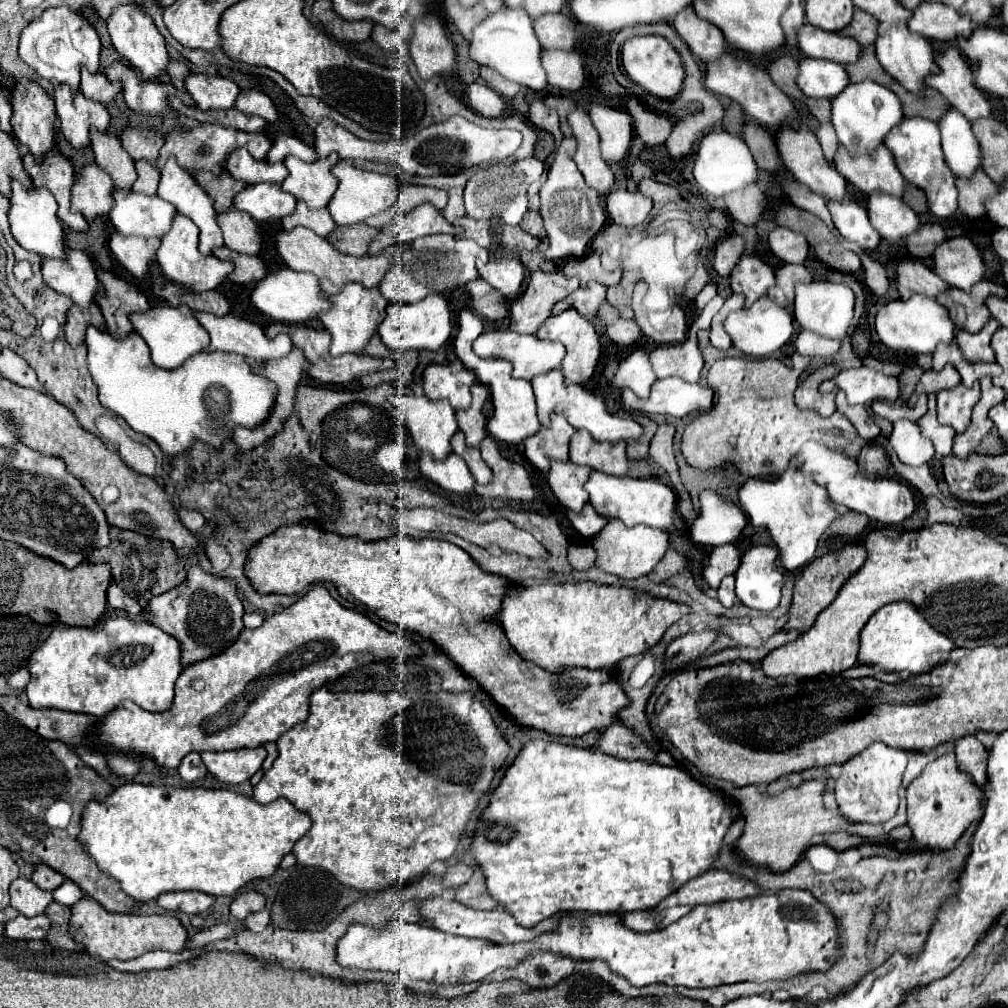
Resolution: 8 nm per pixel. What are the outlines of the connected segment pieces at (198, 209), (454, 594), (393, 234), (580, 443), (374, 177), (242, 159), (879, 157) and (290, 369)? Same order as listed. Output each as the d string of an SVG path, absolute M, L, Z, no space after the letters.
M169 159L161 171L161 185L157 195L165 201L169 201L171 205L177 207L177 211L185 217L189 217L197 227L199 227L199 251L203 255L213 255L213 249L217 247L225 247L223 235L221 235L221 227L217 223L217 211L213 209L213 203L209 199L209 195L203 191L203 187L189 175L185 173L175 159Z
M289 525L279 527L275 533L263 537L257 545L253 545L245 559L245 575L251 581L251 587L261 593L281 593L281 595L297 595L309 585L333 583L343 599L353 603L355 607L371 609L377 617L397 623L405 631L419 633L425 639L431 639L455 665L473 677L491 697L493 701L509 711L521 725L541 729L549 735L569 735L579 737L589 733L591 729L605 729L617 717L615 713L623 709L629 699L623 689L613 679L611 671L597 669L565 669L565 673L549 673L535 663L529 663L515 653L509 645L503 629L493 621L487 621L499 611L501 599L509 587L509 581L499 575L483 573L481 567L457 545L439 539L415 539L407 535L393 535L383 541L357 541L355 537L345 539L341 535L321 531L315 525Z
M419 205L407 215L397 215L385 229L381 229L373 245L369 245L369 255L377 255L397 243L413 243L419 237L437 233L455 233L455 227L447 223L435 207Z
M575 431L571 437L569 459L575 465L589 465L601 473L609 473L613 477L629 475L629 457L625 443L597 443L587 431Z
M341 159L339 165L333 169L333 175L339 179L339 187L335 191L333 201L329 203L329 213L337 225L357 225L363 223L367 217L381 213L395 205L399 193L399 181L389 175L359 171L351 165L351 161Z
M237 149L231 153L227 169L233 179L243 181L245 185L257 185L257 183L281 185L281 181L285 181L285 177L289 175L283 163L273 165L269 161L257 161L245 149Z
M881 145L873 155L851 157L845 147L839 147L841 153L835 155L835 169L861 193L871 195L873 191L893 193L903 197L905 179L895 165L893 153Z
M295 347L281 361L265 361L263 363L263 373L279 389L275 409L269 415L269 419L265 421L265 429L263 429L265 435L273 437L275 433L281 433L287 417L291 417L295 413L293 395L297 397L297 385L301 385L307 369L309 369L309 361L303 357L303 351L299 347Z

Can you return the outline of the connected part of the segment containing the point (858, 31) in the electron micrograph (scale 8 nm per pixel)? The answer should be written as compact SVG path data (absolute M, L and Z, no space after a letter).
M855 9L853 21L841 33L849 35L849 37L855 37L863 47L873 45L875 39L877 39L877 19L873 15L869 15L867 11Z

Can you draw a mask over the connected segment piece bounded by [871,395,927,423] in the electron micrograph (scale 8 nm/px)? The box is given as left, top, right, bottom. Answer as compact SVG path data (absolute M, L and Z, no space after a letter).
M921 395L919 403L909 409L907 405L899 405L899 403L885 403L885 401L875 401L871 405L873 413L883 417L883 419L889 419L891 423L893 421L899 421L899 419L909 419L909 421L917 421L919 417L923 417L923 413L927 411L927 397Z

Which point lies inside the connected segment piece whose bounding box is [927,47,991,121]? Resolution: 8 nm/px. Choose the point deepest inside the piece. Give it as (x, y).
(955, 82)

